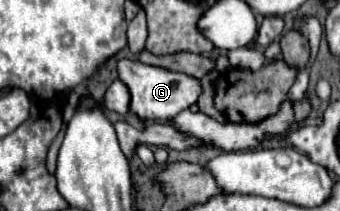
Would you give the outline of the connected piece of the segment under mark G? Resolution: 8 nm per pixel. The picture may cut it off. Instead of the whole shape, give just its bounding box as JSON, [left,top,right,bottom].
[118,60,202,122]

